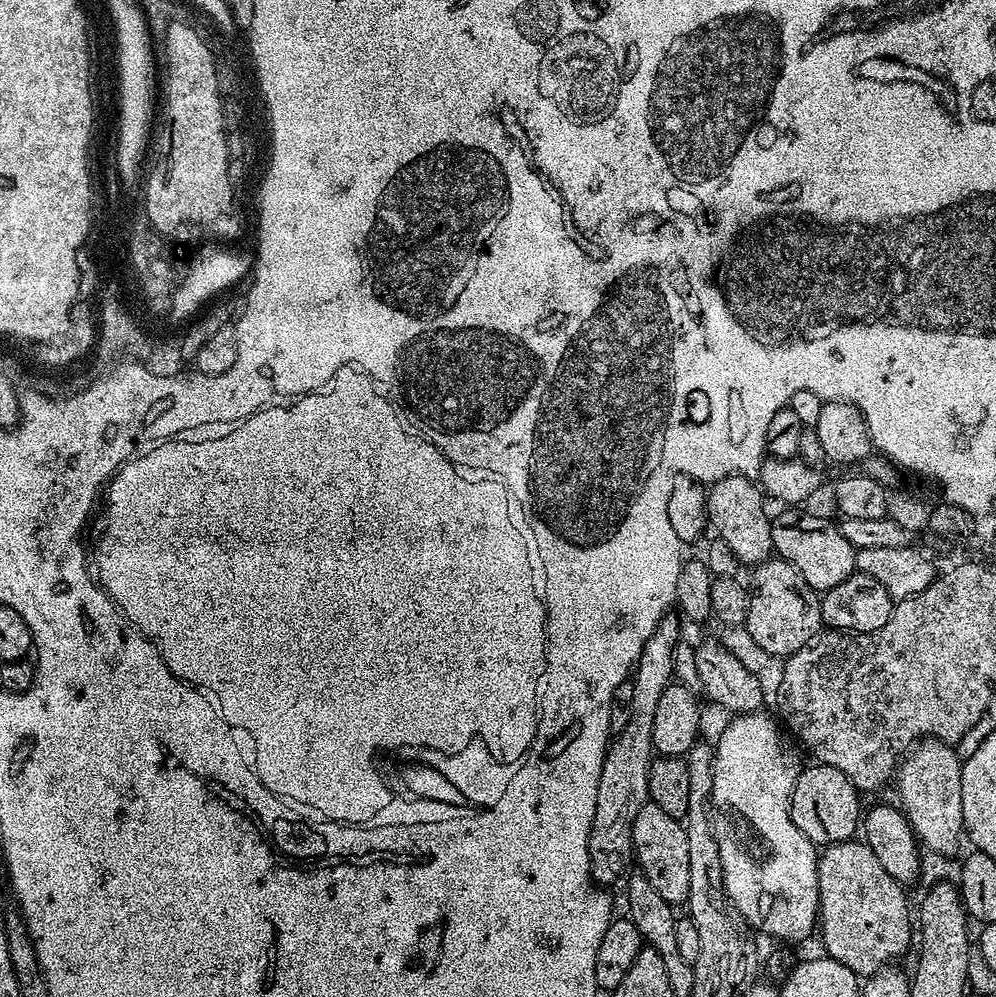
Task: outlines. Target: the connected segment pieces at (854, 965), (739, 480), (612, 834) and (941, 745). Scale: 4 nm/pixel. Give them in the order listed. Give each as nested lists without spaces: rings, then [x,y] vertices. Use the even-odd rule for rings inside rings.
[[[856,838],[829,844],[819,853],[816,869],[820,895],[818,936],[820,932],[820,940],[828,951],[825,952],[827,959],[842,962],[842,966],[849,968],[854,975],[867,978],[907,954],[908,947],[914,944],[914,916],[908,913],[905,885],[886,874],[886,869],[878,863],[878,857],[868,844]]]
[[[727,476],[716,481],[715,484],[708,488],[708,522],[714,529],[715,535],[719,539],[726,542],[726,546],[730,546],[730,550],[740,560],[741,565],[757,566],[763,563],[773,555],[772,546],[772,520],[770,512],[764,509],[765,493],[762,491],[761,485],[755,479],[747,476]]]
[[[672,614],[665,616],[664,621],[657,626],[654,634],[646,642],[646,646],[640,655],[640,661],[636,664],[634,675],[630,680],[634,688],[630,722],[627,723],[626,728],[621,733],[614,736],[614,739],[609,743],[608,751],[604,754],[604,765],[598,778],[598,806],[595,807],[594,822],[591,824],[590,839],[587,842],[587,850],[590,854],[591,862],[591,879],[600,886],[614,883],[621,875],[622,878],[625,875],[624,870],[628,864],[631,865],[634,856],[632,851],[634,818],[637,817],[638,810],[642,810],[642,806],[649,803],[650,800],[648,779],[650,778],[650,768],[654,759],[654,749],[652,746],[654,709],[658,706],[658,698],[662,698],[662,690],[666,690],[666,686],[673,683],[676,649],[681,643],[681,621],[679,619],[676,621],[674,616]]]
[[[935,738],[921,741],[910,755],[910,759],[899,763],[896,771],[901,811],[908,817],[917,841],[927,851],[929,848],[940,856],[952,856],[960,848],[960,839],[963,841],[966,836],[962,818],[963,763],[949,743]]]

